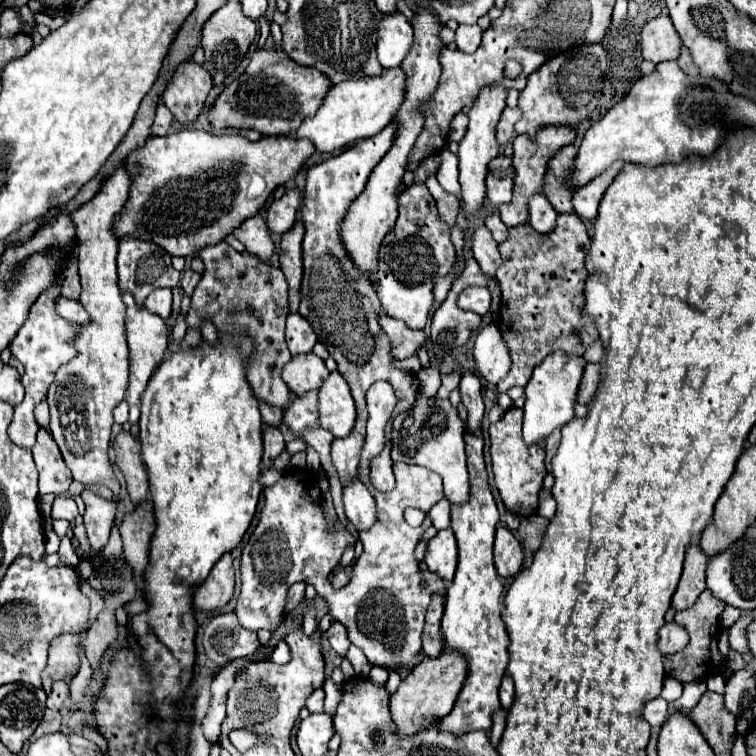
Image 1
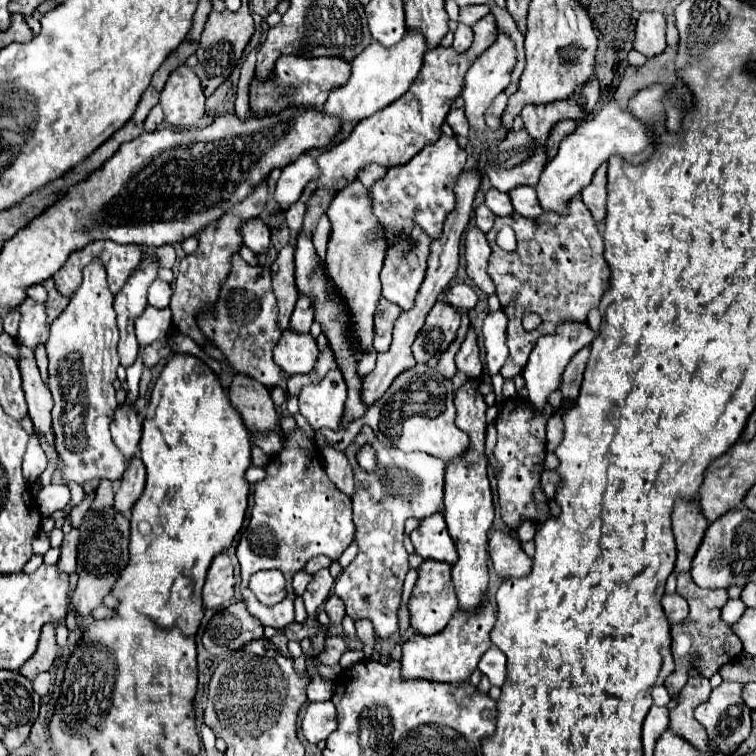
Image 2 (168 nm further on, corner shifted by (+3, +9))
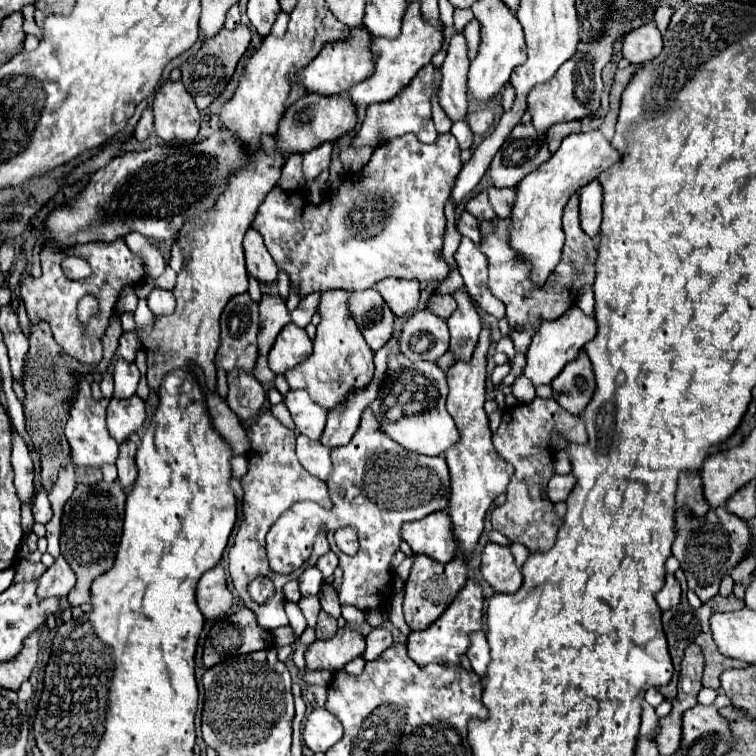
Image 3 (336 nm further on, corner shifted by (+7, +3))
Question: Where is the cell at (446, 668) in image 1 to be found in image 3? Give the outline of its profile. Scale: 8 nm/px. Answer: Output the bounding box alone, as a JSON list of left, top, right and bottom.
[407,580,483,666]

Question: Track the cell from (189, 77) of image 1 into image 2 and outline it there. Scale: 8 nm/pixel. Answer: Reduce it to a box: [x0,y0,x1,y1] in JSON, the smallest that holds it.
[161,64,205,126]

